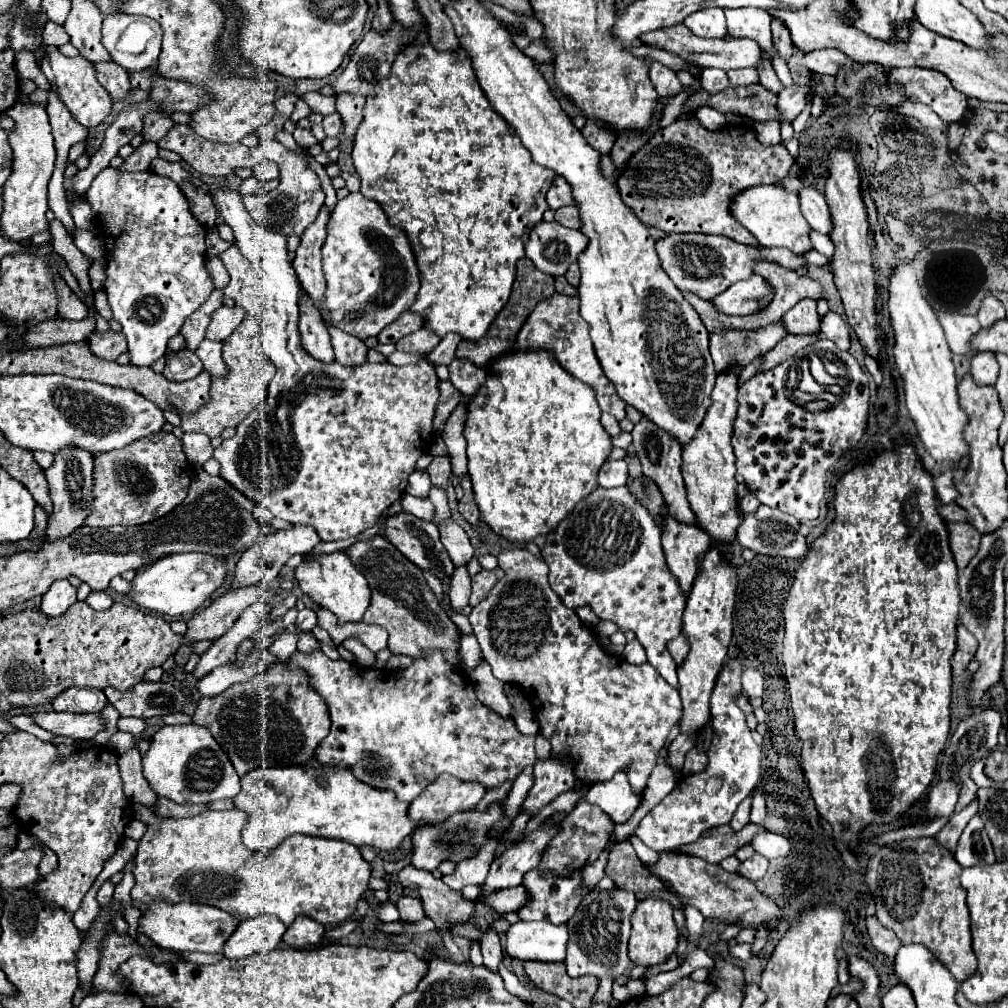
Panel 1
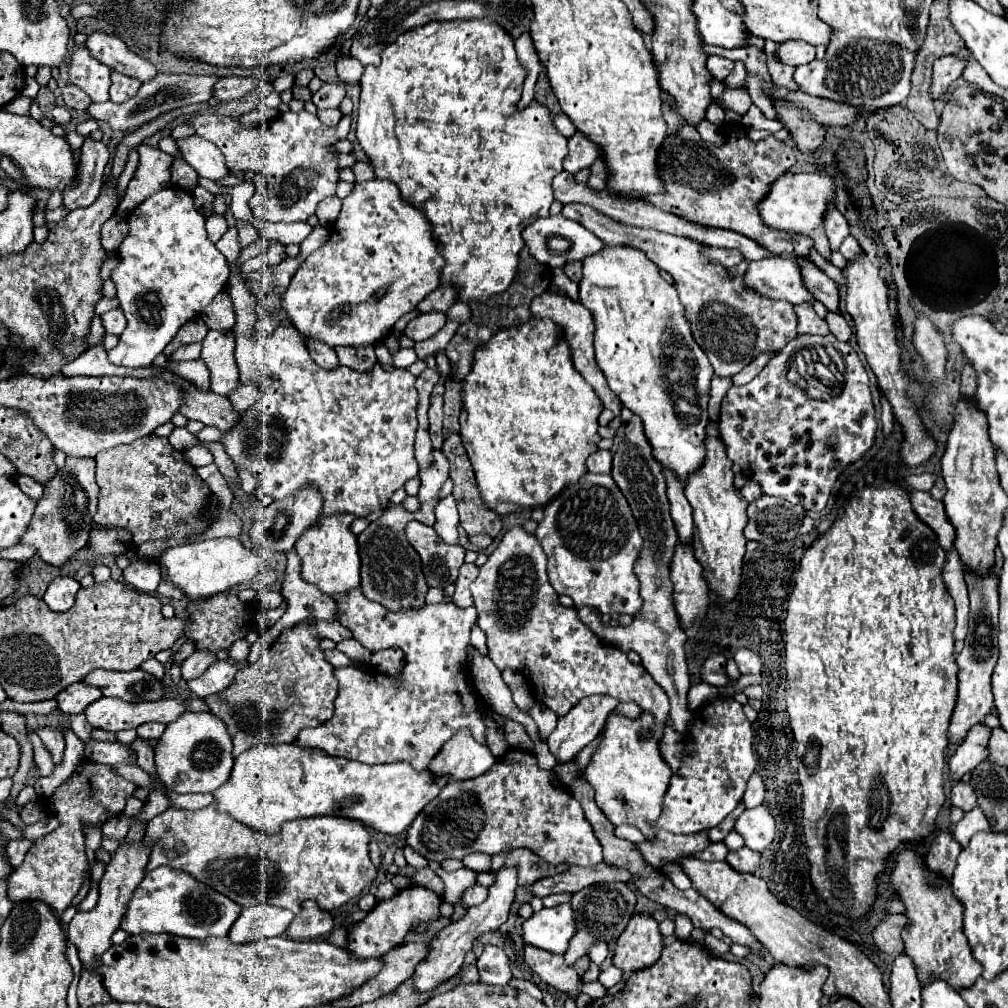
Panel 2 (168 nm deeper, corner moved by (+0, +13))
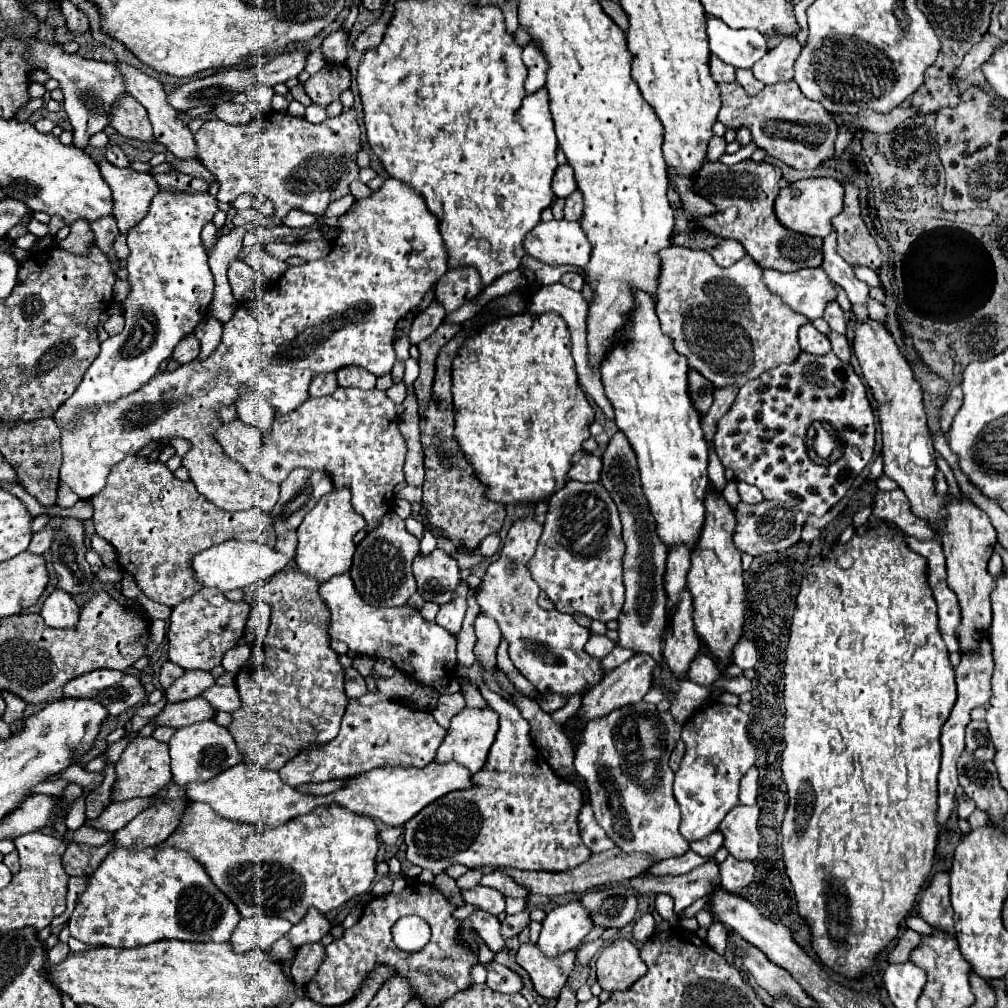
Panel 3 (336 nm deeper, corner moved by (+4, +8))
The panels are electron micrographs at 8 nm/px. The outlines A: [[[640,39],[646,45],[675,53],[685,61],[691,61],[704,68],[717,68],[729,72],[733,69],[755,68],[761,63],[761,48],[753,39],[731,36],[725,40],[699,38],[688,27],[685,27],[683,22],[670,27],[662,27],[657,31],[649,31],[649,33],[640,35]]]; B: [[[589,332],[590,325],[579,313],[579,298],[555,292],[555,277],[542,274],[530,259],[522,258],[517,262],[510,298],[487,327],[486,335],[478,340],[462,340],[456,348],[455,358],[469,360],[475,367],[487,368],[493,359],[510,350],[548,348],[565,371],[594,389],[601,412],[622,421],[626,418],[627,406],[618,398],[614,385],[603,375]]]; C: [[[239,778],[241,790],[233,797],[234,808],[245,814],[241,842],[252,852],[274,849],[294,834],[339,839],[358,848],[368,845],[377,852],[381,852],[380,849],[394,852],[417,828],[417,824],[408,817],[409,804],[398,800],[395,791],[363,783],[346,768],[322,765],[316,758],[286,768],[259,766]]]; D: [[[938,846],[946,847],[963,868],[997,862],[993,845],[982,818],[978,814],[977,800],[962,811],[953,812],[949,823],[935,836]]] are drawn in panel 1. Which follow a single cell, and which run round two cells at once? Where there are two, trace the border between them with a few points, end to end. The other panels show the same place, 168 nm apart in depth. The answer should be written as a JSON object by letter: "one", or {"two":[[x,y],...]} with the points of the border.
{"A":"one","B":{"two":[[554,291],[527,315],[517,332],[513,349]]},"C":"one","D":{"two":[[977,814],[963,828],[956,843],[954,853]]}}

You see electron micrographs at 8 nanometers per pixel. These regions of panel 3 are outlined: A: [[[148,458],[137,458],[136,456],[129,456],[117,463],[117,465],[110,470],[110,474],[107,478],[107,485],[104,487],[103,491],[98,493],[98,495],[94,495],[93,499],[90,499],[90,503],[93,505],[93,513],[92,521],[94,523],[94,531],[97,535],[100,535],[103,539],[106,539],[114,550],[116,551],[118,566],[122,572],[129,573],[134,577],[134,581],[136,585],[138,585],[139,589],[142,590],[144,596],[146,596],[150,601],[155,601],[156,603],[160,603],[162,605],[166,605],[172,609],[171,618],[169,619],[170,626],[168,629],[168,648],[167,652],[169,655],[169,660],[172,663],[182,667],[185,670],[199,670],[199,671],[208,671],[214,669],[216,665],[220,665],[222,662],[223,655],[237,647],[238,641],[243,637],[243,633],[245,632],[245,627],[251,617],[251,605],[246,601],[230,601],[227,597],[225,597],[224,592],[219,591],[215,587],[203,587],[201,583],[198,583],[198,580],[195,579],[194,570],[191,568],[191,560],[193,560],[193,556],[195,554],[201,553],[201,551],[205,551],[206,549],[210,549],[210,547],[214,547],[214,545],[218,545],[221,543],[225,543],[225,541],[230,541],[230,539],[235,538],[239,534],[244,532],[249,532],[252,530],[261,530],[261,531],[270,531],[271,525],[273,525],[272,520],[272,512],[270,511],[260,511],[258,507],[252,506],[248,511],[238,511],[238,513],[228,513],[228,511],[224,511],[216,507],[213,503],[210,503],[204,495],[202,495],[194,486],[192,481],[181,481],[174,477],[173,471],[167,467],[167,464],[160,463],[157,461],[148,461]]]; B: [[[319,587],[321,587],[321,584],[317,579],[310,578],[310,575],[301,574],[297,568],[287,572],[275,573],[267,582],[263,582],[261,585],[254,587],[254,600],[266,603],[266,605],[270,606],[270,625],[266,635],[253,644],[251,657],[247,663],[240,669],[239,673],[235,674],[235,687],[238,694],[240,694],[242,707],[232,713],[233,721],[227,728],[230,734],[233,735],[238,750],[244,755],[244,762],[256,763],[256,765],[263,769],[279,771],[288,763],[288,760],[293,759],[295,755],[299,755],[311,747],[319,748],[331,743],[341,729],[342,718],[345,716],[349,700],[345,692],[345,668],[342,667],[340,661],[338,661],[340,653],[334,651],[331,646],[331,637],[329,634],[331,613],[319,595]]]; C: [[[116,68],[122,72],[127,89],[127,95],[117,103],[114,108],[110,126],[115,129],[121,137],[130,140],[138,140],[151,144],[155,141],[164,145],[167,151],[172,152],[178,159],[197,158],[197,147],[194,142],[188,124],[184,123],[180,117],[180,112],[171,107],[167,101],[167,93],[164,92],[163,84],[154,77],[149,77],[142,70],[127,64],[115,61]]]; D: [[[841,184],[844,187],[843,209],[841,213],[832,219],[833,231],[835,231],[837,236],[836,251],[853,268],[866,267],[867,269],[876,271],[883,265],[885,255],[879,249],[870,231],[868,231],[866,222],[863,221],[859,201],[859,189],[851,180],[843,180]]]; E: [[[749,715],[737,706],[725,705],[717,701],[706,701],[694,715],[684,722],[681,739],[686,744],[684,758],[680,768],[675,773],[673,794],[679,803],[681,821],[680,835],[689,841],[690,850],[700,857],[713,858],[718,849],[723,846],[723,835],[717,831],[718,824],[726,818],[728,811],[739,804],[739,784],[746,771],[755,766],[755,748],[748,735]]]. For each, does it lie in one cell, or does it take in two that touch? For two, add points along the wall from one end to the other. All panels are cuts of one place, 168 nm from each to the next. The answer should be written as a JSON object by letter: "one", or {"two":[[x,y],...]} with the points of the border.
{"A":{"two":[[203,588],[190,598],[179,602],[172,609]]},"B":"one","C":{"two":[[127,94],[131,94],[145,109],[156,140]]},"D":"one","E":{"two":[[716,831],[714,830],[703,838],[689,842]]}}

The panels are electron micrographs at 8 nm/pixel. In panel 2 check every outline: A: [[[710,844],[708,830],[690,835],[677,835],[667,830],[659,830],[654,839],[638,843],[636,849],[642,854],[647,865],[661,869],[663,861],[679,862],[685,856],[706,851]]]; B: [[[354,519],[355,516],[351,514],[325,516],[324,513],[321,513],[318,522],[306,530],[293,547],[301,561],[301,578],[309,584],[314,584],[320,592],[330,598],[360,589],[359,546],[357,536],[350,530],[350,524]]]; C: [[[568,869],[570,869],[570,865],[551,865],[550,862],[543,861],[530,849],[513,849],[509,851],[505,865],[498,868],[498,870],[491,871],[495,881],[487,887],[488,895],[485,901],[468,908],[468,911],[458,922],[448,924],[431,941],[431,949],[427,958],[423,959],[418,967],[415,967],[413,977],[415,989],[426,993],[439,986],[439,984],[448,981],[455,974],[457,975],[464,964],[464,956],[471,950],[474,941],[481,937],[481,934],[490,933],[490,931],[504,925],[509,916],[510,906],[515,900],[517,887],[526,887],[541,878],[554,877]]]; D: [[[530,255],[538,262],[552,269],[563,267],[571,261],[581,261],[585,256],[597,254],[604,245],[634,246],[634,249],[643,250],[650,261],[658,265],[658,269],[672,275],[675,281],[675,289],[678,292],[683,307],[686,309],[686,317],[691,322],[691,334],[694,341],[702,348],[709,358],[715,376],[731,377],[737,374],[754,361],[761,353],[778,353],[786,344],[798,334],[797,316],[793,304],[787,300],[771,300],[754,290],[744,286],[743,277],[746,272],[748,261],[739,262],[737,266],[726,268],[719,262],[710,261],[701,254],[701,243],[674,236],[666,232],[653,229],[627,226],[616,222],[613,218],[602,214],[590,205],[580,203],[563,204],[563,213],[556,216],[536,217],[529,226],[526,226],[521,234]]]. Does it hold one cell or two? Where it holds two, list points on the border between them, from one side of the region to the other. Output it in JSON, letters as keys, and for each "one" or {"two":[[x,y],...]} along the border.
{"A":"one","B":"one","C":{"two":[[505,865],[511,865],[515,868],[517,886]]},"D":{"two":[[563,213],[565,217],[581,223],[605,244]]}}

